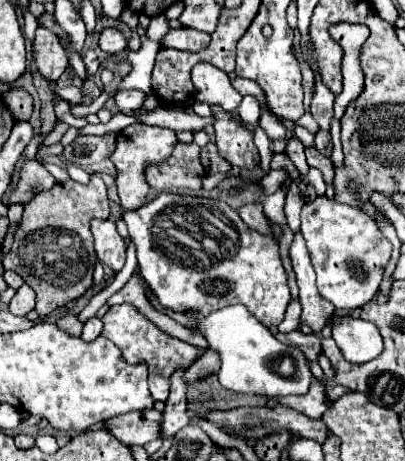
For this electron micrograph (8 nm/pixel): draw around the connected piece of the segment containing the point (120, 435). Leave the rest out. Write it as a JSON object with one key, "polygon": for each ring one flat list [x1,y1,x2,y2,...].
{"polygon":[[156,409,140,413,132,411,104,421,104,429,108,429,110,435,114,435,126,445,146,445,148,441,158,439,160,425,162,425,162,413]]}

